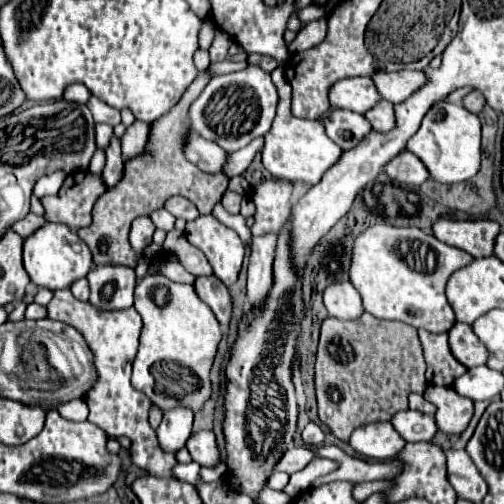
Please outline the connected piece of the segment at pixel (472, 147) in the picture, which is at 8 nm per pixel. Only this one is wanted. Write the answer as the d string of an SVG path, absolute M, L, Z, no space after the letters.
M438 102L430 108L422 120L420 130L408 140L406 150L416 154L440 184L456 184L470 180L480 168L480 120L472 112L466 112L460 104Z

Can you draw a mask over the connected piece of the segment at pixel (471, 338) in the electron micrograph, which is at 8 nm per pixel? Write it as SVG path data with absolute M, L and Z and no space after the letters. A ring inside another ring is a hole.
M458 322L448 330L448 346L452 356L466 368L486 364L486 348L478 344L478 338L474 336L474 332L470 332L470 326L466 324Z

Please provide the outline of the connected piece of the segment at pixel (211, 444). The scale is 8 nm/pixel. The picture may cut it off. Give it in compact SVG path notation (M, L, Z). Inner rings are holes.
M210 430L194 432L186 440L186 448L188 448L192 460L198 462L200 466L214 466L216 462L220 462L220 452L216 448L216 438L214 438L214 432L210 432Z

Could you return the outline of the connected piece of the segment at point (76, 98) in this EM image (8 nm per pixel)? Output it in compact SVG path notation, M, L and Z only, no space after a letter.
M68 84L64 98L70 102L78 102L78 104L86 104L86 100L90 98L90 90L84 84Z

